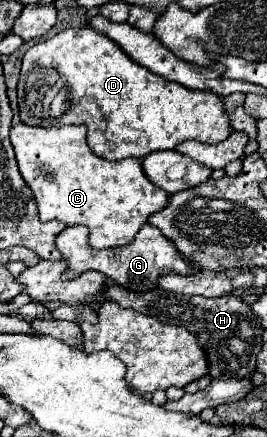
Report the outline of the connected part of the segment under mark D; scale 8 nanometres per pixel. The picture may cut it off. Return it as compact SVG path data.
M66 28L56 36L34 44L22 58L18 82L20 118L30 126L66 126L86 124L90 150L104 160L124 160L128 156L142 158L154 150L174 150L184 140L222 142L230 132L228 112L218 94L190 90L176 82L168 82L130 60L118 44L92 28Z

